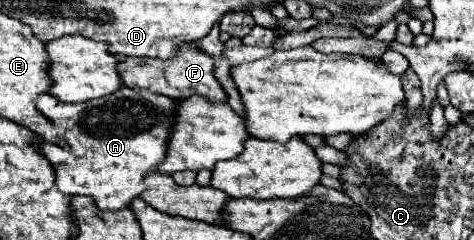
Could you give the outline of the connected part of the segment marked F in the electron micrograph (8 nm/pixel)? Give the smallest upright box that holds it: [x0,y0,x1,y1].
[119,43,227,103]

